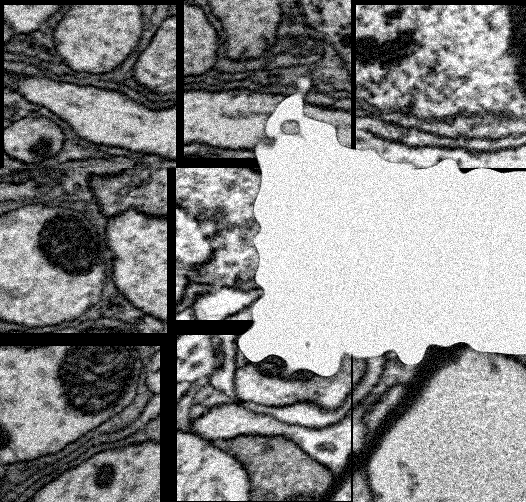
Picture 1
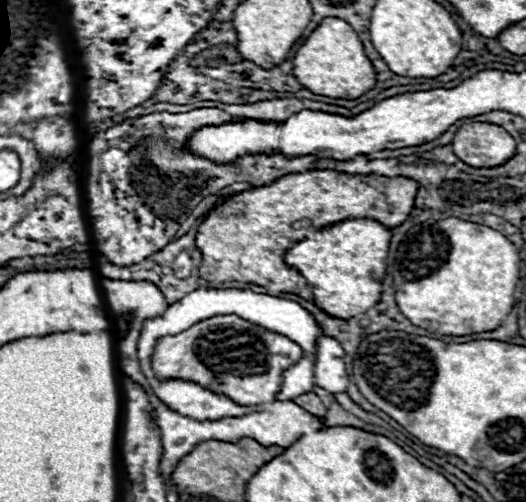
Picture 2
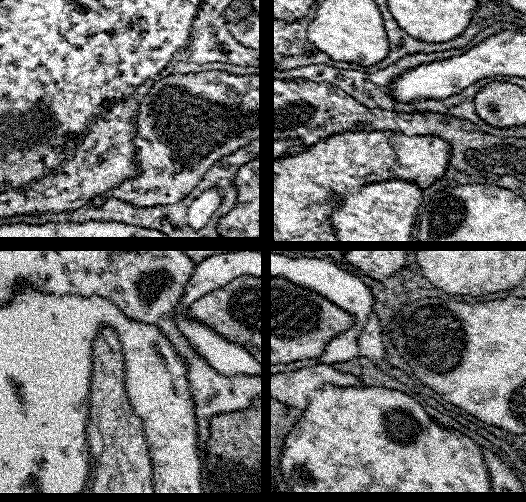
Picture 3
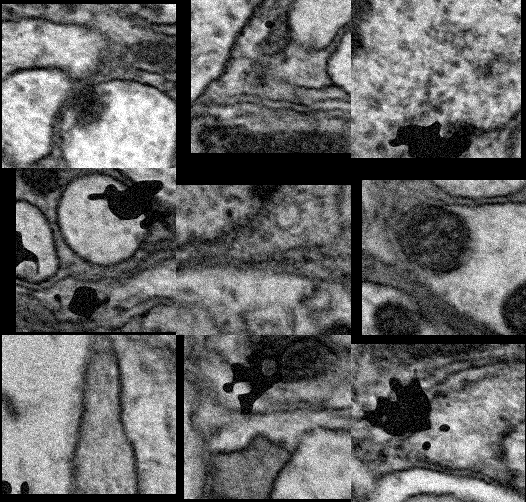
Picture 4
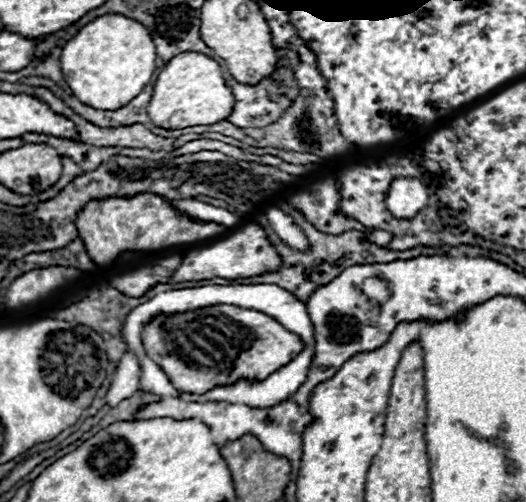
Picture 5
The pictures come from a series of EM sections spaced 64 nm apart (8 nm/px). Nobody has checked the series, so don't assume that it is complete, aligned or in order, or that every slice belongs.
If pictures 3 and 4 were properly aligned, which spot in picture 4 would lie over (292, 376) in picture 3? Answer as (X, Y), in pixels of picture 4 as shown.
(284, 419)

